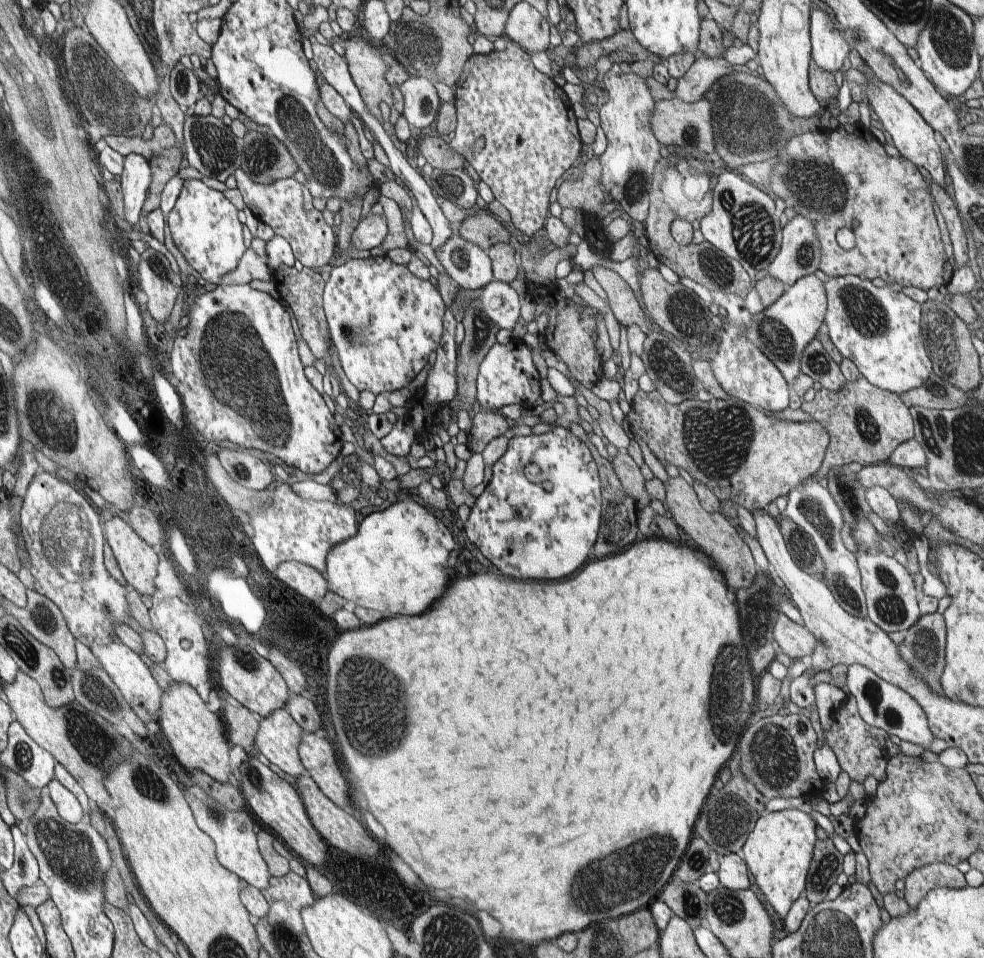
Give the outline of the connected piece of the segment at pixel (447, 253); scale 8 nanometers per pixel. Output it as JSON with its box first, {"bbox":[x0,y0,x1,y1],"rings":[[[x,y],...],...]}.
{"bbox":[434,235,495,290],"rings":[[[452,235],[434,252],[458,288],[478,290],[495,280],[487,252],[472,242],[466,242],[462,236]]]}

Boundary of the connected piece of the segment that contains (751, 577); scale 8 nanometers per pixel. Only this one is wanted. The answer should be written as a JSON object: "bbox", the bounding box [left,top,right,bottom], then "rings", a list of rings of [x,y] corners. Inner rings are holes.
{"bbox":[665,473,758,590],"rings":[[[684,473],[676,478],[668,478],[668,484],[665,486],[666,506],[673,522],[690,540],[694,540],[700,552],[714,560],[714,564],[724,573],[726,586],[732,586],[734,590],[749,587],[756,579],[758,569],[750,548],[736,530],[735,522],[724,518],[720,511],[712,514],[706,512],[693,490],[691,481]]]}

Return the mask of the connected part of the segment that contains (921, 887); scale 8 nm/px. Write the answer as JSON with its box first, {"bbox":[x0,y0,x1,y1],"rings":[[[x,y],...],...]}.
{"bbox":[905,862,967,910],"rings":[[[934,862],[916,868],[905,878],[905,901],[914,910],[922,898],[934,888],[960,889],[967,886],[965,875],[950,864]]]}

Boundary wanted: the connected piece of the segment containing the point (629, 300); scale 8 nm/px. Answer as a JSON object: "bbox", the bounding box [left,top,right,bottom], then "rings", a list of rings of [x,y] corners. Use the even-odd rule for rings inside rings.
{"bbox":[591,266,651,333],"rings":[[[594,266],[591,271],[606,292],[610,309],[620,326],[636,324],[644,333],[651,332],[651,323],[646,320],[630,286],[616,272],[604,266]]]}

